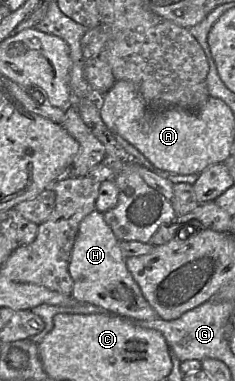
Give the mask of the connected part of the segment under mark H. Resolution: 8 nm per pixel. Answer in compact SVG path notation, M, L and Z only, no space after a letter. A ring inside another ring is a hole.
M94 210L86 215L79 225L79 230L71 252L69 273L73 280L72 297L79 303L92 304L106 309L109 313L128 317L132 320L155 320L159 316L143 296L126 265L126 256L123 254L111 227L107 224L104 213Z

